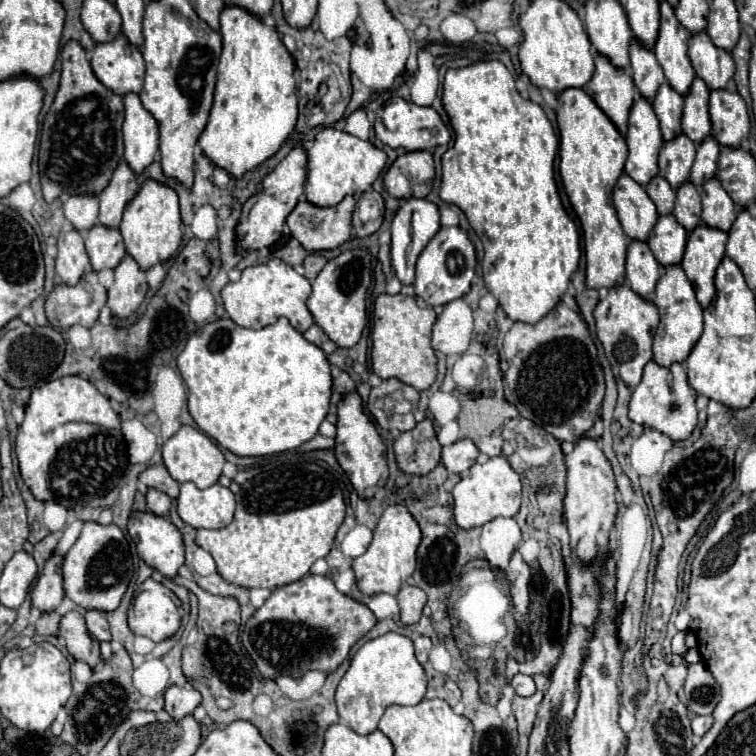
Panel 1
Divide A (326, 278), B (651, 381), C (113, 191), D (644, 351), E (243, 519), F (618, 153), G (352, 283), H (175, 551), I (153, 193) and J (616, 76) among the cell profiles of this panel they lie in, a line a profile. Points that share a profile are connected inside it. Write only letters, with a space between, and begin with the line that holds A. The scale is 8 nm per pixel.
A G
B
C
D
E
F
H
I
J

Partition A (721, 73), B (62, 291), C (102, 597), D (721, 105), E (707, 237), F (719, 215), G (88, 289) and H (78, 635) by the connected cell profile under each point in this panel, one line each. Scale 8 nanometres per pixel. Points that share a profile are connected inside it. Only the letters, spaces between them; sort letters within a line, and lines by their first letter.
A
B G
C
D
E
F
H

